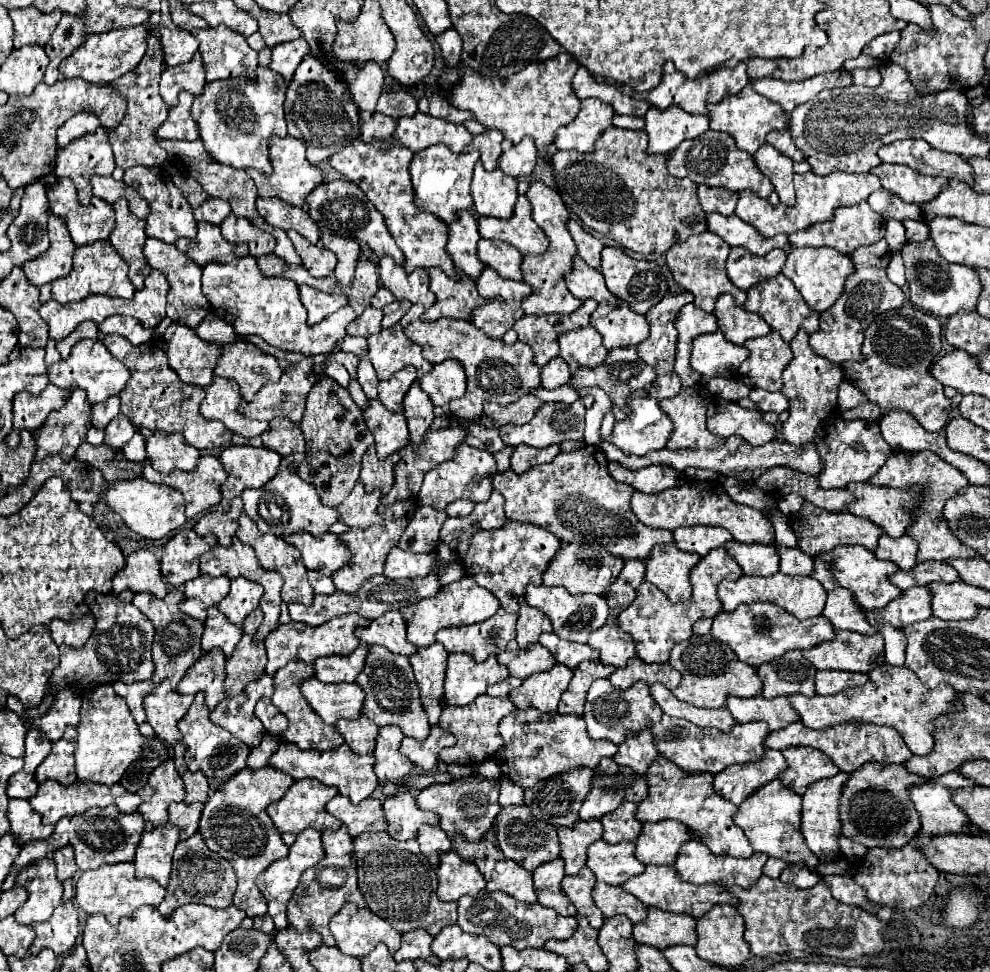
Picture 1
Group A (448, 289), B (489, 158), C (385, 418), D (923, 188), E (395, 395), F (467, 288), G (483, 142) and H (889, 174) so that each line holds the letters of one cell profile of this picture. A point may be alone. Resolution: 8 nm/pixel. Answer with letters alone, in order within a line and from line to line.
A F
B G
C
D H
E

